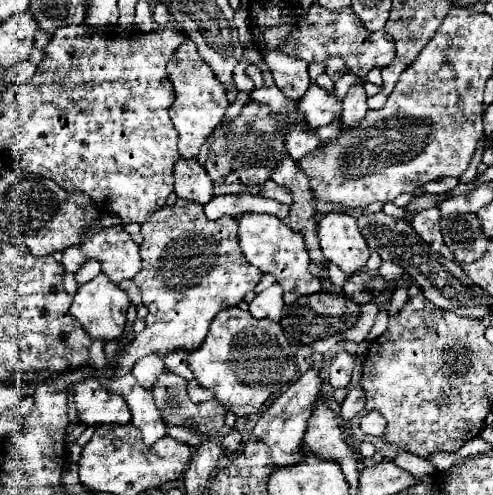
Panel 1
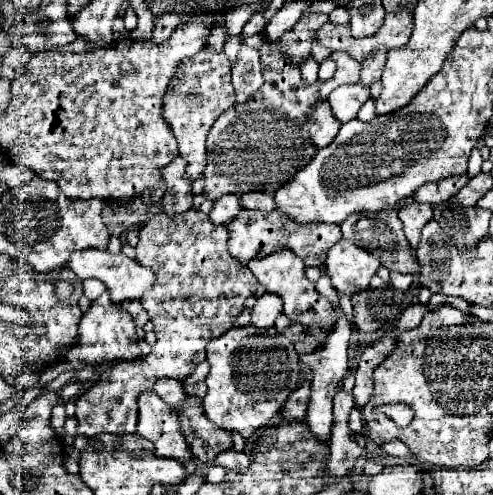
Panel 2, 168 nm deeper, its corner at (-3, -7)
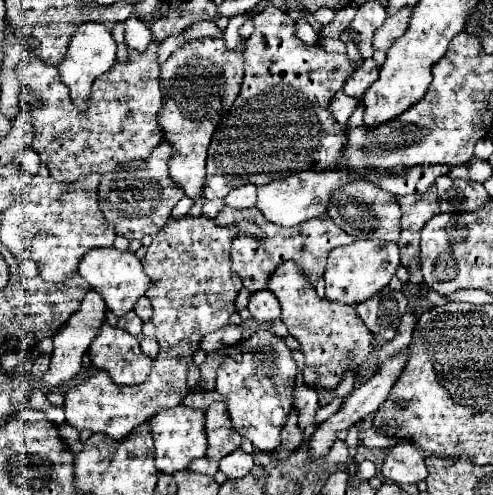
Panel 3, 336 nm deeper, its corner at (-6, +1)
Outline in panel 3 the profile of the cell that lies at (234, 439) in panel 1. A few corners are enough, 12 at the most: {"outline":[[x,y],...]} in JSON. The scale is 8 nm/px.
{"outline":[[240,448],[220,460],[220,472],[242,478],[252,456]]}

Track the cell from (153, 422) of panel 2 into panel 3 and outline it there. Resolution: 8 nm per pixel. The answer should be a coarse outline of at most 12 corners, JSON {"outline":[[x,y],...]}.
{"outline":[[184,404],[148,424],[162,474],[206,456],[204,410]]}

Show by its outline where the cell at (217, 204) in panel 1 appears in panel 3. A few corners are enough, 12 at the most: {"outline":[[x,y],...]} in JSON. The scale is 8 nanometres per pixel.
{"outline":[[204,200],[202,214],[214,218],[224,200]]}

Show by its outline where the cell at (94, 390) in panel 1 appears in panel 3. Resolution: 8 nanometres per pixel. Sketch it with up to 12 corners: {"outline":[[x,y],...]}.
{"outline":[[170,218],[142,260],[160,344],[140,386],[98,372],[66,424],[122,440],[190,392],[200,338],[228,324],[252,220]]}

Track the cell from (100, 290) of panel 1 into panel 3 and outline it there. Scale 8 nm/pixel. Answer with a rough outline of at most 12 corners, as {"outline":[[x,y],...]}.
{"outline":[[102,324],[88,348],[118,386],[148,380],[138,338]]}

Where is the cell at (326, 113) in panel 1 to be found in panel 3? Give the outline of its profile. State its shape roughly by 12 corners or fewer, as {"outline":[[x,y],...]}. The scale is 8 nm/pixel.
{"outline":[[366,58],[348,82],[344,94],[362,98],[378,80],[378,64]]}

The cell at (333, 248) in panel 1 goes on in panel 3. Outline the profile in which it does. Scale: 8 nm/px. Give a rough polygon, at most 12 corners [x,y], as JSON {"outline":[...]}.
{"outline":[[354,240],[330,252],[326,298],[360,304],[400,266],[396,242]]}

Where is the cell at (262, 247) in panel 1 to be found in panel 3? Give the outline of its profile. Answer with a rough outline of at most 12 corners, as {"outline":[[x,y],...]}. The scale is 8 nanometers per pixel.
{"outline":[[294,262],[268,290],[306,356],[308,388],[336,388],[372,354],[348,304],[318,300]]}

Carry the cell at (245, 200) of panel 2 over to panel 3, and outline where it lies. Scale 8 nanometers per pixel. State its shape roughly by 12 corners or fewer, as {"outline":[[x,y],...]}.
{"outline":[[246,184],[230,192],[224,202],[232,208],[250,208],[256,186]]}

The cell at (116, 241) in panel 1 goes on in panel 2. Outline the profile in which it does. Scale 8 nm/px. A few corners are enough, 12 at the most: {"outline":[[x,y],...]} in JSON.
{"outline":[[73,252],[77,278],[99,278],[113,302],[141,298],[155,274],[123,252]]}

